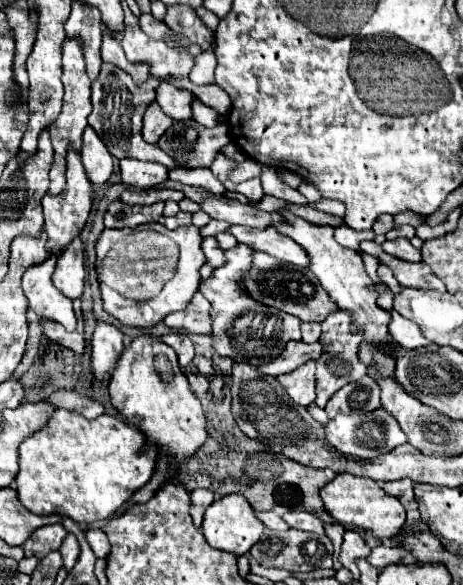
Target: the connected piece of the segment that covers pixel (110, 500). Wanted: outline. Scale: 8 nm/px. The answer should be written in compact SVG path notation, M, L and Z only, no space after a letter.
M56 409L54 417L36 433L32 433L20 445L20 471L16 475L16 491L20 503L34 515L58 513L78 523L104 521L122 507L134 491L142 489L156 473L156 449L144 449L146 437L140 429L126 425L118 417L102 415L98 421L90 421L76 411Z

